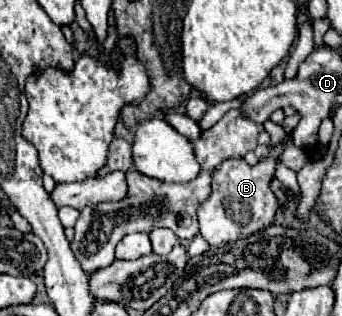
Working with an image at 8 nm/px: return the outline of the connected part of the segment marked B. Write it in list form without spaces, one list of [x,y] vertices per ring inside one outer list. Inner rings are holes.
[[[268,120],[268,122],[264,122],[264,130],[272,138],[268,148],[274,148],[280,142],[284,142],[284,150],[278,158],[268,156],[266,160],[260,160],[254,166],[246,164],[244,160],[224,160],[212,176],[212,194],[198,208],[200,234],[204,236],[204,240],[210,242],[210,246],[224,246],[228,242],[234,242],[238,238],[246,238],[246,236],[270,226],[274,220],[274,214],[278,210],[276,196],[270,190],[270,180],[274,178],[276,166],[284,164],[286,168],[292,168],[294,172],[298,172],[308,162],[306,150],[292,144],[292,136],[282,126]]]

